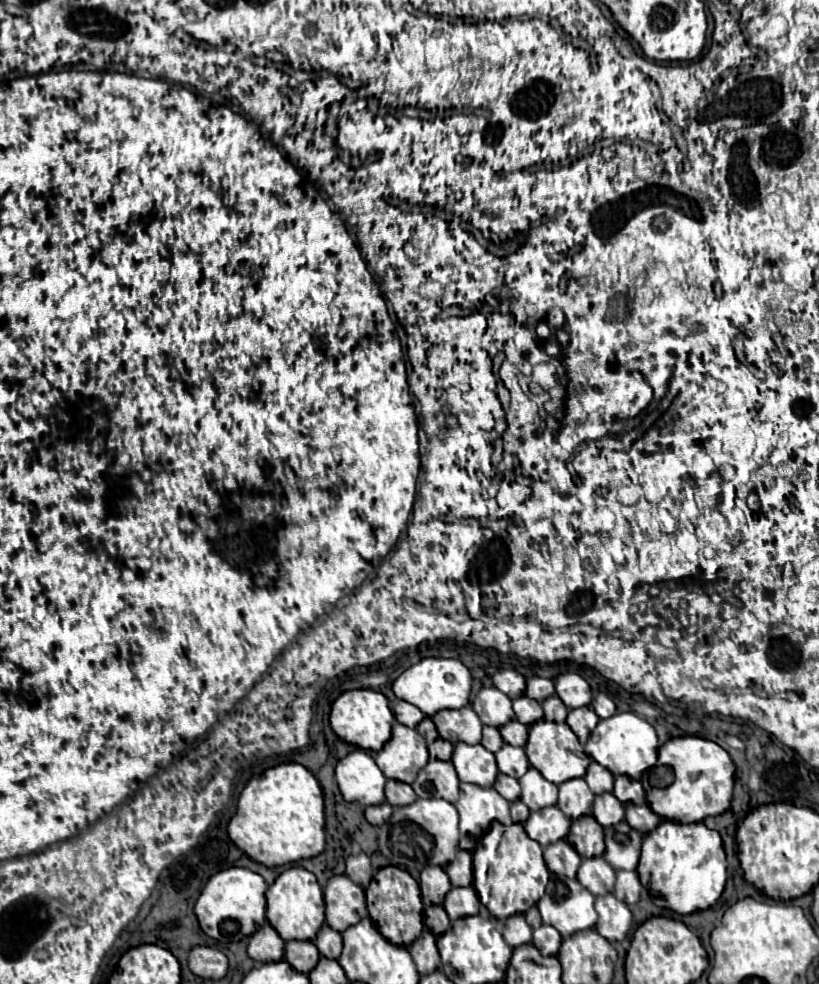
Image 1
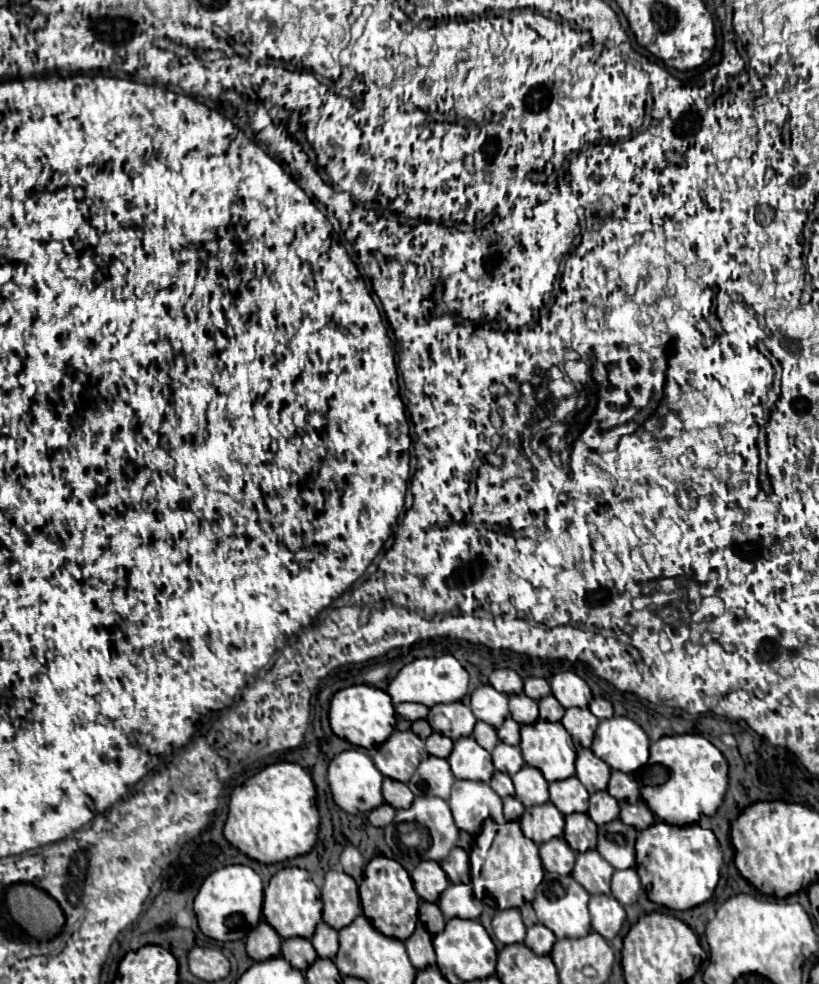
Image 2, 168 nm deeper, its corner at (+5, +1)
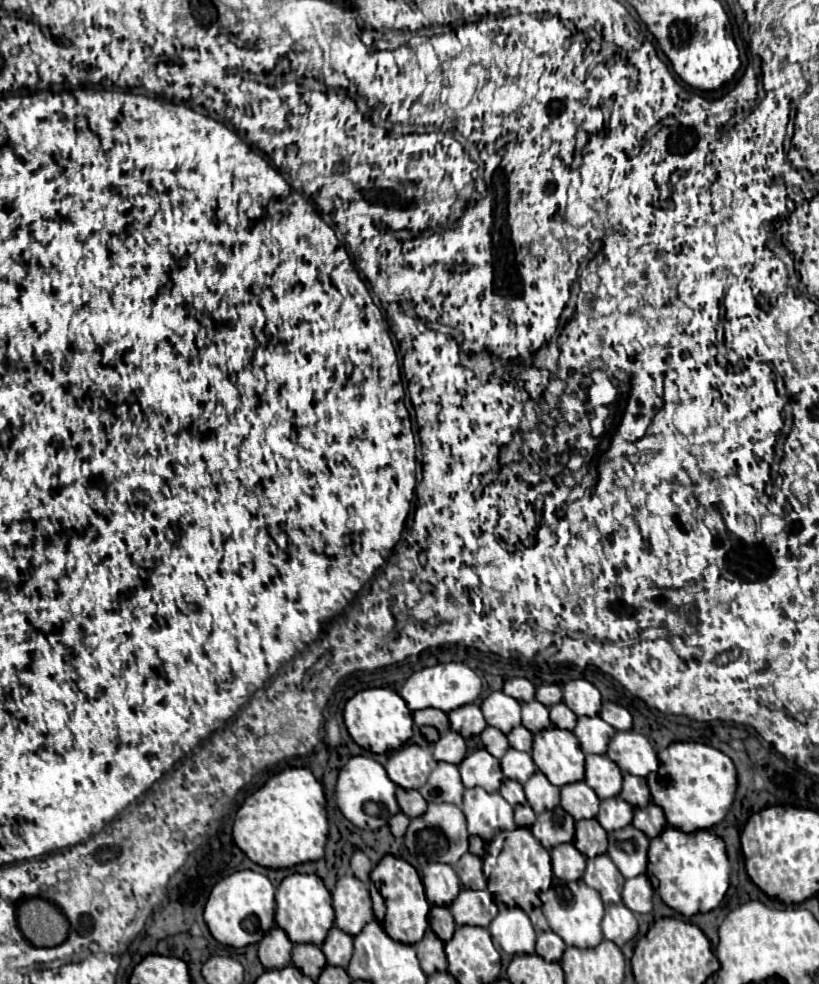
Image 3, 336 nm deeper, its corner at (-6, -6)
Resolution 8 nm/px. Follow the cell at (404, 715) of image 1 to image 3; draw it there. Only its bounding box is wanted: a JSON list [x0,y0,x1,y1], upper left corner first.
[413,708,449,734]

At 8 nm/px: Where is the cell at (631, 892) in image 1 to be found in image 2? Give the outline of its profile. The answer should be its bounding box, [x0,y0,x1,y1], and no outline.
[612,869,640,905]

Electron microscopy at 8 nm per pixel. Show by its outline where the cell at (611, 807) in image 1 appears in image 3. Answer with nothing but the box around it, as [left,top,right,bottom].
[597,796,633,832]

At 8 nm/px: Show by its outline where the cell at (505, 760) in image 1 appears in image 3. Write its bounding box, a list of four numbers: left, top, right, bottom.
[501,748,537,784]

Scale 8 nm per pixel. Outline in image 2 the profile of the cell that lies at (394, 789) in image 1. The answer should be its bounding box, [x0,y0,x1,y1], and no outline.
[382,779,414,809]

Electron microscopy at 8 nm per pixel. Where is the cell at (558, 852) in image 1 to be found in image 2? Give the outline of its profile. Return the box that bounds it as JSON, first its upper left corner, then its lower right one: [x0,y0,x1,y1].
[540,837,574,875]

